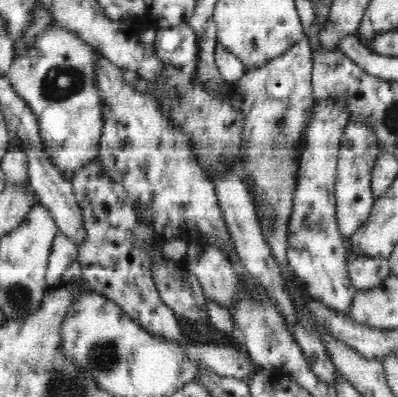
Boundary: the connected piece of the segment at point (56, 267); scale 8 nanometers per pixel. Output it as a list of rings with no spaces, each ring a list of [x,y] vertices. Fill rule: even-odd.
[[[57,234],[48,255],[46,282],[49,287],[60,285],[63,274],[77,261],[77,244],[65,234]]]

